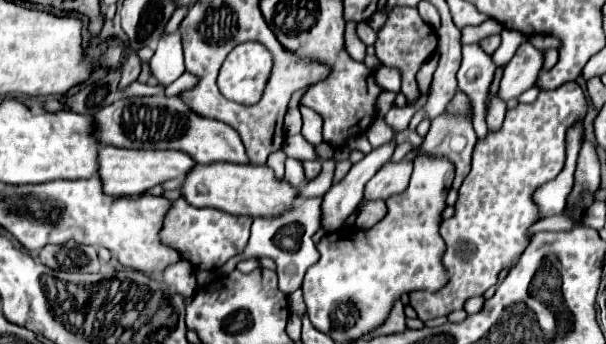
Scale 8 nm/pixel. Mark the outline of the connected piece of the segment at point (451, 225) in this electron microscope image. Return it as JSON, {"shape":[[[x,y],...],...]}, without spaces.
{"shape":[[[567,82],[557,90],[539,92],[533,104],[519,104],[507,110],[503,128],[489,132],[485,140],[477,140],[471,176],[459,188],[455,216],[441,224],[441,236],[447,242],[445,266],[451,268],[453,278],[437,294],[409,294],[411,306],[423,322],[463,310],[469,298],[483,296],[487,288],[497,284],[499,270],[519,260],[527,246],[527,228],[537,220],[537,206],[531,194],[561,172],[565,164],[565,132],[585,112],[587,100],[581,86]]]}

